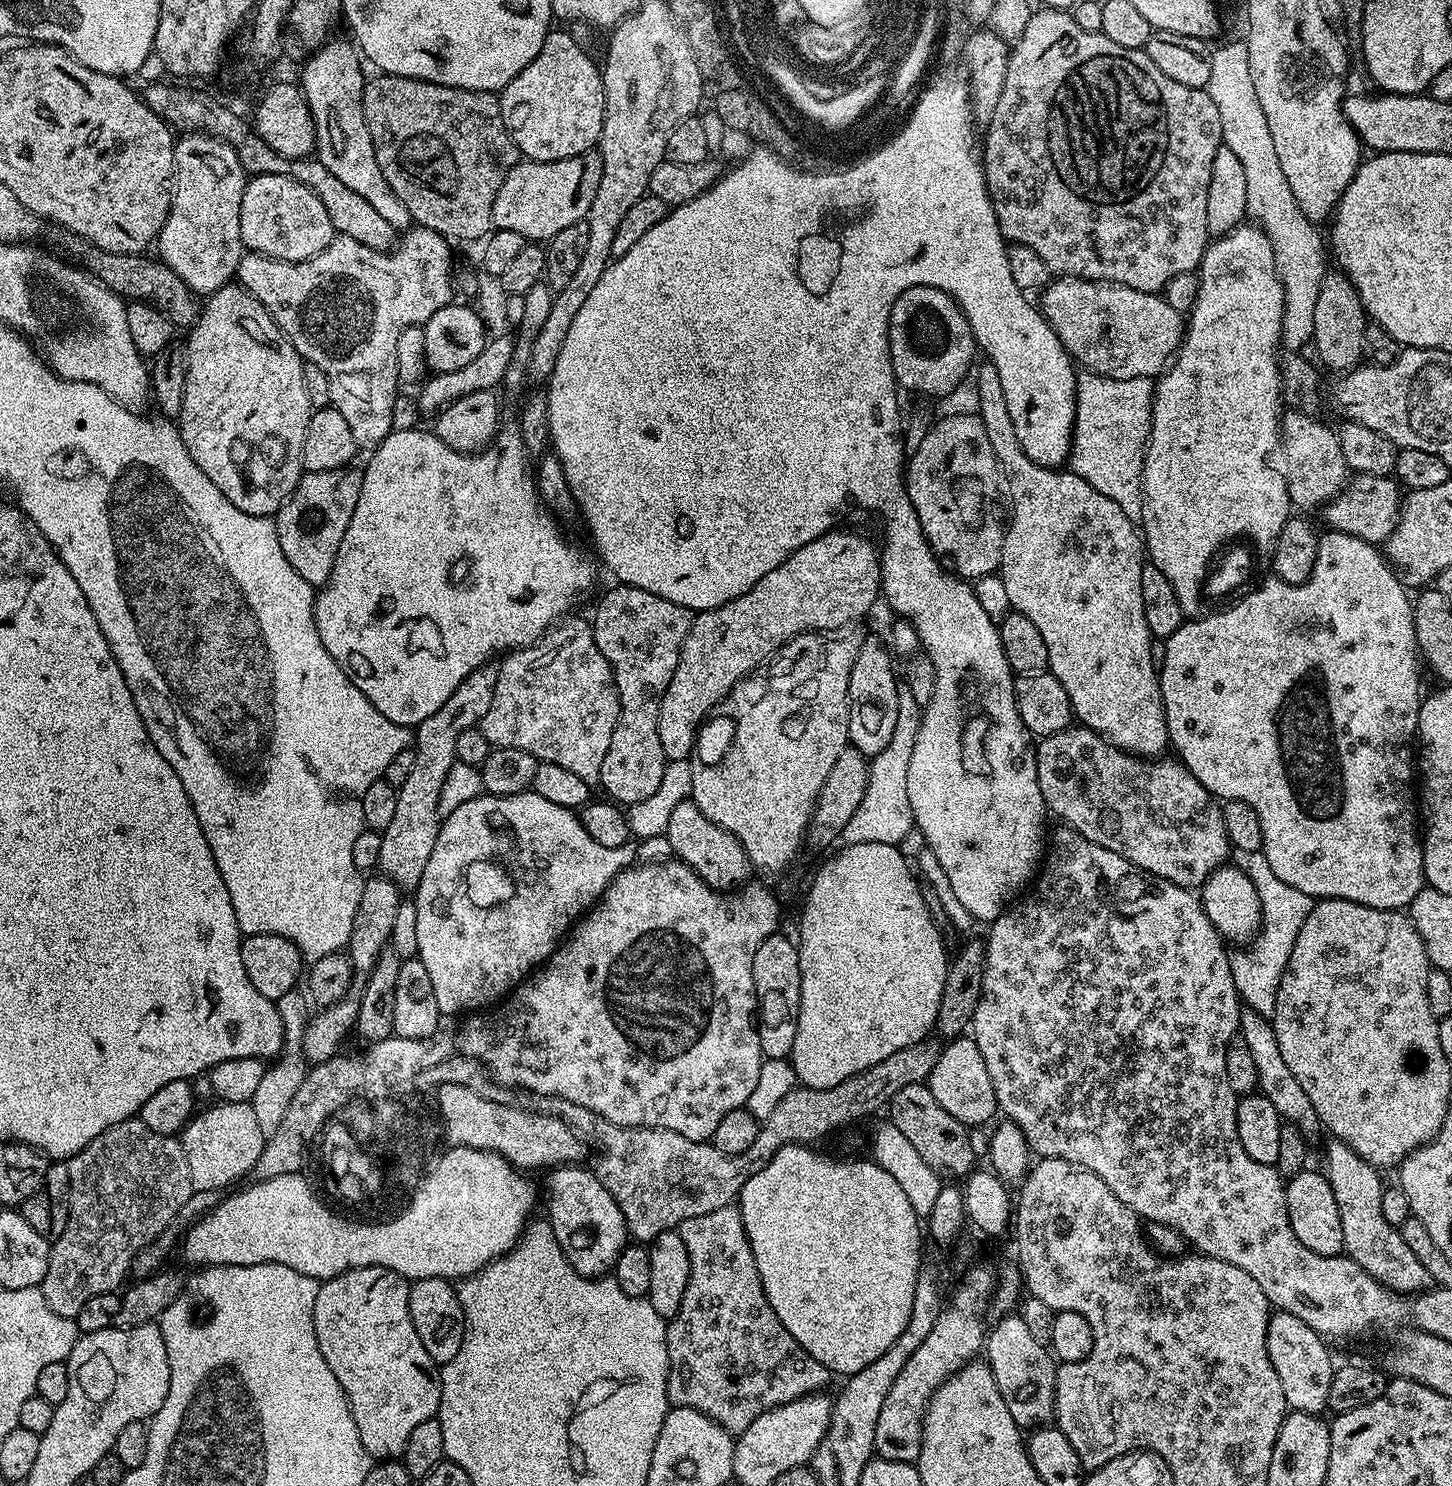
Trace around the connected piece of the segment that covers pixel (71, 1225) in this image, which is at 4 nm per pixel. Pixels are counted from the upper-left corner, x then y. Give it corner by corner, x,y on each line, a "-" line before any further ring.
138,1118
110,1126
67,1161
67,1165
70,1170
70,1214
66,1229
51,1243
50,1262
40,1289
50,1310
64,1319
75,1319
78,1310
82,1310
90,1298
117,1291
125,1283
124,1278
127,1279
137,1253
169,1229
168,1223
179,1217
182,1206
186,1206
192,1197
193,1189
181,1141
176,1136
150,1130
150,1126

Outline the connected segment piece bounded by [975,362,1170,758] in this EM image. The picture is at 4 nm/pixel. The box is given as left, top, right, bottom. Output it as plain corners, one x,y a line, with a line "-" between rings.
984,362
976,372
976,404
978,415
982,426
986,426
986,438
990,438
990,450
994,450
994,458
1000,466
1003,487
1006,489
1006,496
1012,499
1010,504
1010,519
1006,524
1004,534
1004,545
1002,546
1002,558
998,575
1002,585
1006,588
1006,595
1009,599
1009,609
1018,614
1026,614
1034,626
1038,626
1038,631
1042,633
1042,639
1046,642
1046,654
1048,655
1047,671
1052,673
1058,682
1062,682
1066,694
1070,698
1073,717
1083,727
1097,732
1104,737
1115,748
1121,748
1124,752
1130,752
1134,756
1141,758
1156,758
1165,747
1169,747
1168,727
1166,726
1166,710
1164,709
1164,699
1160,689
1160,678
1158,675
1157,661
1152,661
1152,643
1154,637
1150,626
1146,626
1146,610
1142,610
1142,570
1146,563
1146,549
1137,525
1126,514
1122,514
1122,506
1118,502
1113,502
1111,498
1106,498
1106,494
1098,494
1090,482
1086,482
1078,473
1071,470
1057,470
1047,468
1038,462
1031,460
1022,450
1018,442
1018,434
1014,434
1014,422
1010,418
1010,410
1006,410
1006,393
1002,391
1002,382
998,378
998,370
991,362

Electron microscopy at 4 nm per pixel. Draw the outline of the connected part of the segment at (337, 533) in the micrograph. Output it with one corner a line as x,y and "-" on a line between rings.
356,466
321,472
305,471
290,499
276,513
274,519
278,542
282,542
282,554
286,554
286,562
290,562
290,566
294,566
296,573
306,578
308,584
322,586
330,578
334,562
338,558
338,546
342,546
342,538
350,526
350,518
354,518
354,506
358,506
358,494
362,494
363,481
363,471

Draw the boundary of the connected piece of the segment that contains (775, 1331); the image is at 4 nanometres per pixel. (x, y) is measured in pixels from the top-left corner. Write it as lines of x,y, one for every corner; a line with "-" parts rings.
739,1207
719,1208
710,1210
710,1214
698,1214
698,1218
686,1218
678,1231
682,1242
686,1242
690,1278
682,1306
668,1324
669,1405
696,1410
721,1424
727,1432
739,1434
754,1418
771,1408
823,1393
830,1379
829,1370
798,1346
786,1326
782,1326
778,1314
774,1314
764,1293

